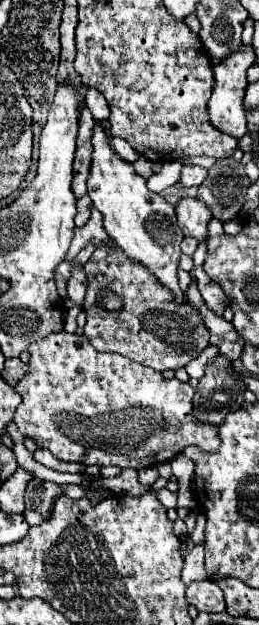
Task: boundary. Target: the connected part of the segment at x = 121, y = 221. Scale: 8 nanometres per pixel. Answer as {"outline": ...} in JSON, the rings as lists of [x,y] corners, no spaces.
{"outline":[[[95,126],[93,134],[93,164],[91,178],[87,180],[89,196],[93,206],[103,214],[103,226],[107,226],[107,234],[117,242],[117,246],[125,252],[125,256],[147,270],[151,270],[157,280],[173,292],[175,302],[183,304],[185,294],[179,288],[177,280],[177,264],[181,258],[179,244],[183,240],[183,232],[177,226],[175,208],[163,200],[159,194],[147,190],[145,180],[135,174],[133,166],[123,162],[109,146],[105,132]]]}

